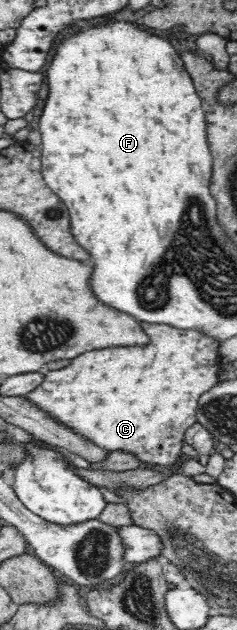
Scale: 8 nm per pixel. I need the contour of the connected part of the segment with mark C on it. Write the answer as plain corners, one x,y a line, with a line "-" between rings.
138,321
138,323
143,329
143,332
148,336
147,343
131,346
110,346
88,350
86,353
78,354
78,357
71,359
71,362
69,362
65,368
51,371
46,370
45,382
36,390
33,390
33,392
28,393
25,398
31,400
31,402
43,408
46,412
51,413
51,415
57,418
62,424
73,428
76,432
79,432
79,434
83,434
84,438
89,438
101,448
109,449
109,452
114,450
129,451
129,453
135,453
137,459
141,459
144,466
161,464
161,466
172,467
185,457
181,452
181,447
183,445
182,443
185,442
184,438
187,428
197,423
197,421
195,421
195,415
199,398
219,383
218,373
221,367
221,361
218,357
218,348
220,342
219,339
211,337
207,335
205,331
199,331
199,329
182,329
168,325
167,323
161,324
145,321

